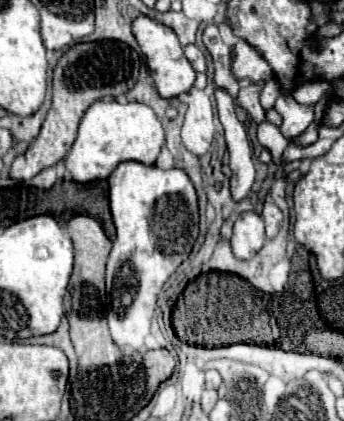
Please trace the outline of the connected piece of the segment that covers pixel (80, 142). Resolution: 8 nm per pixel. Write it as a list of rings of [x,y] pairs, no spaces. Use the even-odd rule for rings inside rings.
[[[124,94],[117,101],[96,101],[88,107],[80,121],[78,137],[68,151],[64,163],[76,183],[90,183],[96,179],[108,179],[112,171],[124,161],[138,161],[152,165],[164,145],[164,129],[156,113],[142,103],[127,103]],[[126,104],[126,105],[120,105]]]

